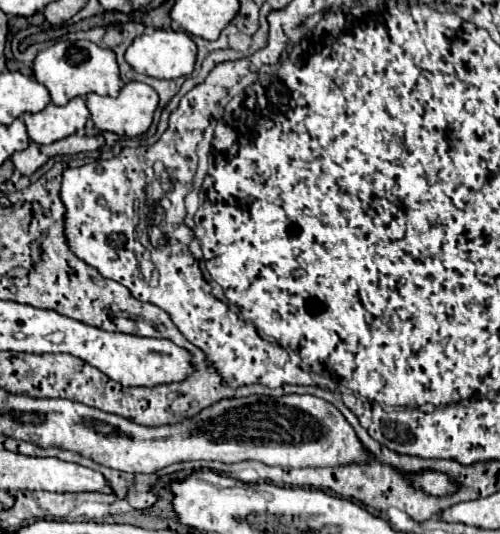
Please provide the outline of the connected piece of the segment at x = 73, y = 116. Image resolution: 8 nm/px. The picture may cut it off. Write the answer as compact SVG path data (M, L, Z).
M81 96L71 98L65 106L49 104L37 114L21 114L31 140L39 144L51 144L71 134L85 134L85 122L89 120L89 110Z

